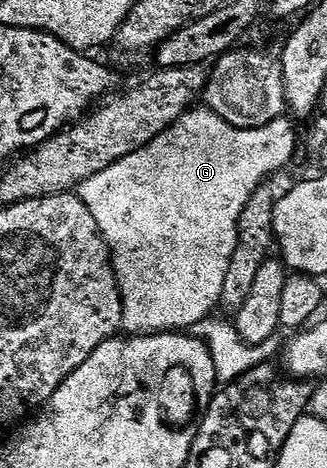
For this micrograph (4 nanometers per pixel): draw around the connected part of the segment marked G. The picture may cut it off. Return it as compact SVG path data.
M205 108L191 109L184 115L179 122L175 122L170 129L165 130L155 142L150 142L140 152L136 152L132 156L128 156L124 160L120 160L116 164L112 164L112 168L104 168L104 172L100 172L96 176L92 176L88 181L83 182L80 187L80 197L84 200L84 204L88 208L88 212L92 212L92 216L96 216L96 224L100 228L102 238L106 241L106 245L110 247L110 256L114 264L114 274L118 278L118 287L122 293L122 330L127 335L137 336L140 334L161 334L163 332L186 332L193 328L196 324L200 324L200 320L211 317L219 309L218 301L220 300L220 288L224 288L224 275L228 273L228 264L232 264L232 256L236 252L236 244L238 243L238 221L240 220L240 212L244 212L244 204L248 204L248 200L252 196L252 192L256 192L256 188L261 182L265 182L271 177L272 172L282 172L287 169L286 165L294 158L294 126L295 123L289 117L283 116L272 120L272 124L264 124L255 130L241 130L232 124L228 124L220 116L216 116L214 111Z

